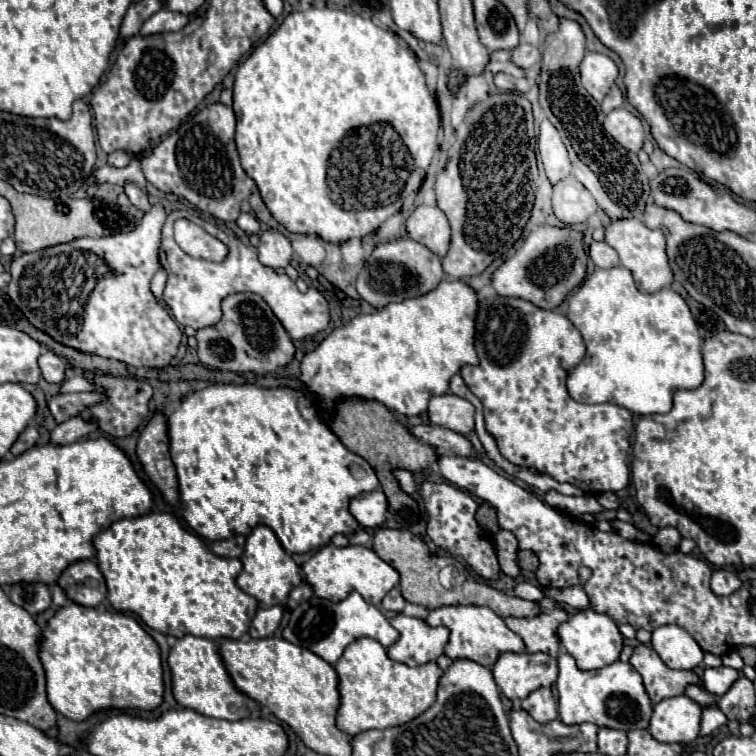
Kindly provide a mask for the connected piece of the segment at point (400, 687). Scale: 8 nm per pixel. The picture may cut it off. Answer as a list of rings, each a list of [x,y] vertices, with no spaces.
[[[370,637],[350,643],[334,669],[338,675],[340,693],[336,727],[346,735],[356,735],[368,729],[388,729],[422,715],[436,701],[438,681],[444,673],[436,663],[416,667],[396,663],[386,655],[386,649]]]

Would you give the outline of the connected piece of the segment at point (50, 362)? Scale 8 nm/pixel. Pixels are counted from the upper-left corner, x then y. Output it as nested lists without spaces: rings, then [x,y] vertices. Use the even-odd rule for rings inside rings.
[[[48,349],[42,351],[42,355],[38,357],[38,367],[42,371],[42,377],[48,383],[62,383],[64,381],[66,363],[58,355],[54,355],[52,351],[48,351]]]

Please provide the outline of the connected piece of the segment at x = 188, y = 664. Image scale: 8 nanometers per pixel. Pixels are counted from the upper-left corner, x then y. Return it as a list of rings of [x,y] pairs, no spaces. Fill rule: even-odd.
[[[184,635],[170,649],[168,667],[170,667],[170,675],[172,675],[172,693],[174,693],[174,699],[178,701],[180,707],[194,709],[206,717],[228,719],[228,721],[244,719],[258,707],[252,699],[242,695],[234,687],[228,671],[222,665],[216,643],[212,639]]]

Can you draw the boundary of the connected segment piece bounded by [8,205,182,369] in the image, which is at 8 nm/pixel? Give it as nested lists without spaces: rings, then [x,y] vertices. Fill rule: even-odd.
[[[152,205],[152,209],[146,211],[136,227],[128,233],[98,239],[82,237],[64,245],[54,245],[50,249],[24,253],[20,257],[16,255],[10,265],[12,281],[8,285],[8,297],[36,329],[44,331],[66,347],[106,359],[116,359],[132,367],[162,369],[178,353],[182,339],[180,327],[150,291],[152,275],[161,268],[159,249],[165,221],[164,207]],[[100,265],[106,265],[108,271],[102,271]]]

